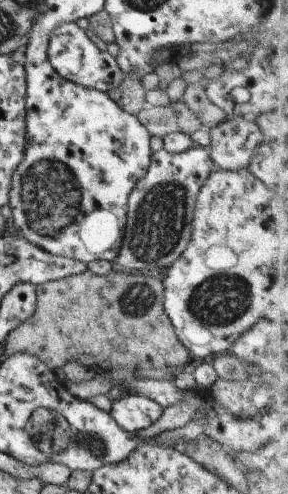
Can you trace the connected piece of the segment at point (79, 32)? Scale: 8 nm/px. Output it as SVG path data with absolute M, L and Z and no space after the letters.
M76 22L62 25L50 33L47 54L56 73L75 84L108 93L112 88L118 88L123 81L115 56L108 50L100 51Z

